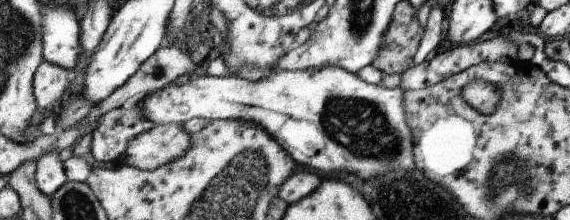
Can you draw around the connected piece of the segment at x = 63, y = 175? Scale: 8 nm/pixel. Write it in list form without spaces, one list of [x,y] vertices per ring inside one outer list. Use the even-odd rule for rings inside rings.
[[[49,150],[47,154],[39,158],[37,164],[37,186],[49,197],[52,197],[68,181],[66,168],[61,156],[59,156],[59,150]]]

